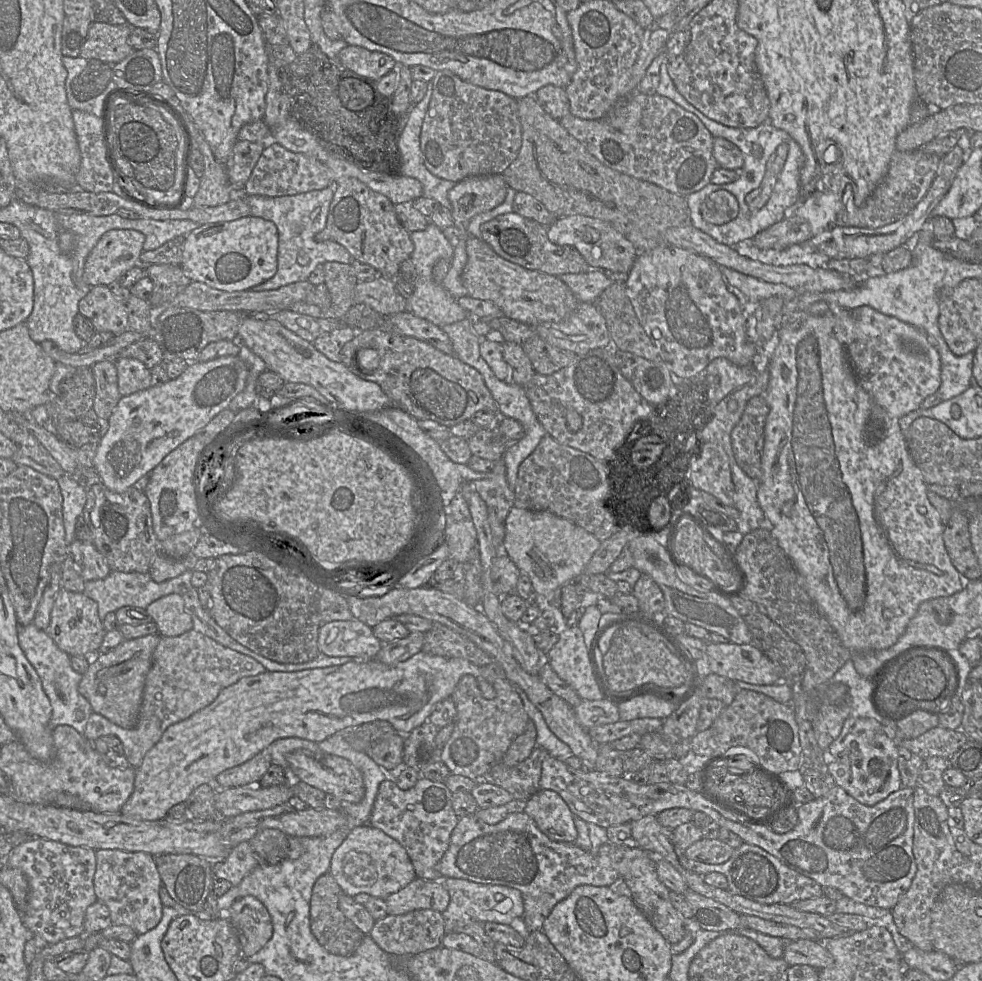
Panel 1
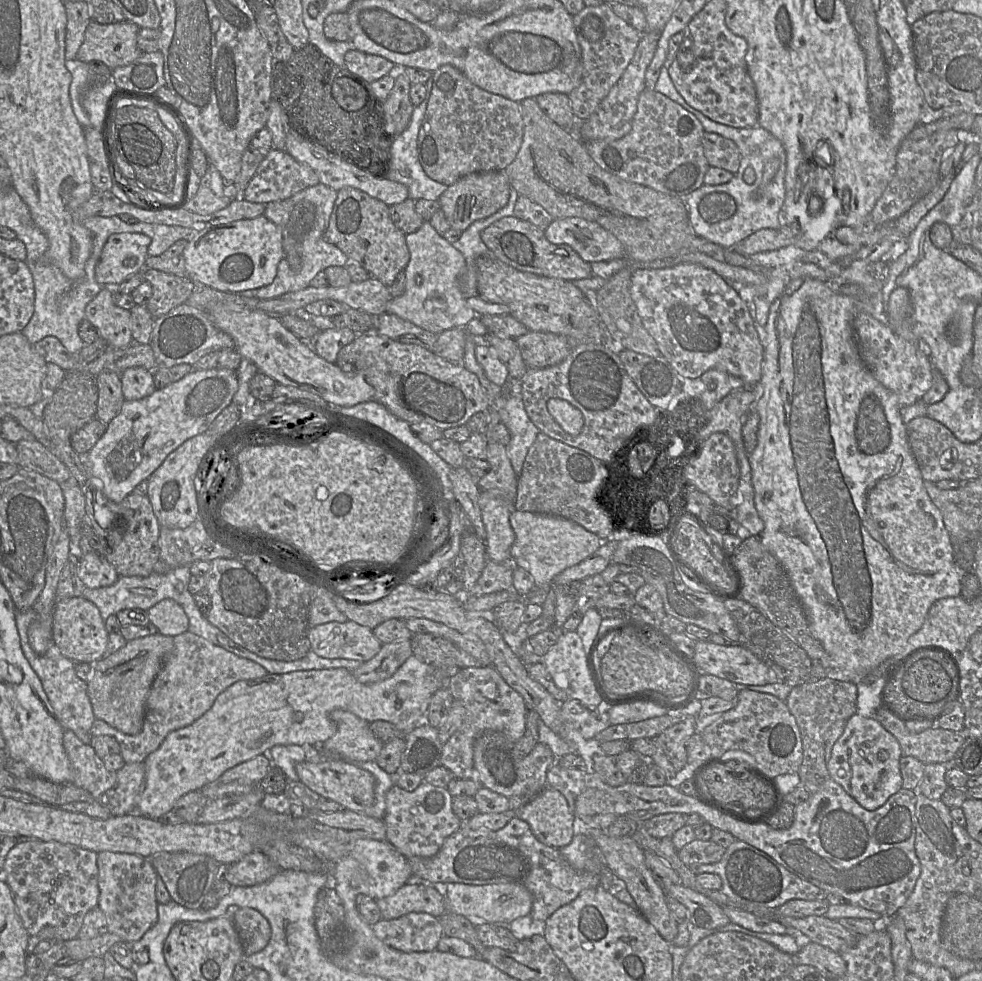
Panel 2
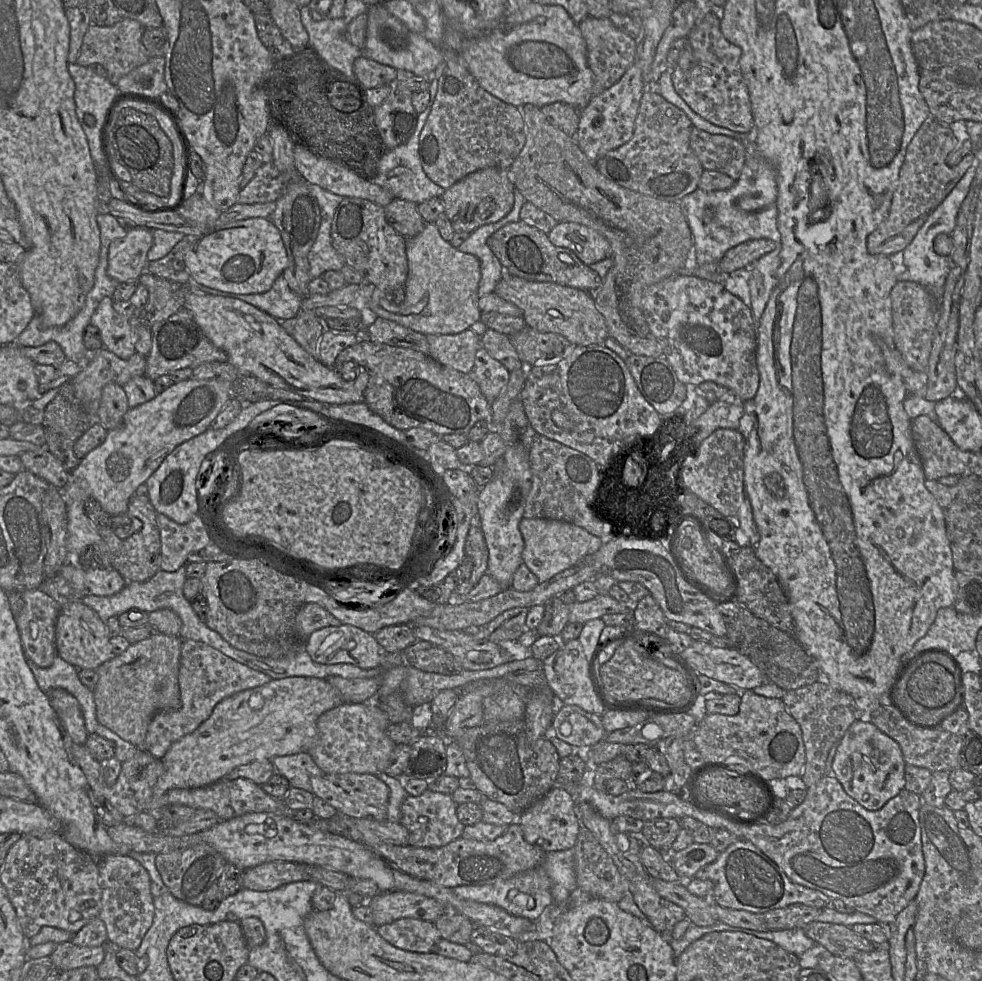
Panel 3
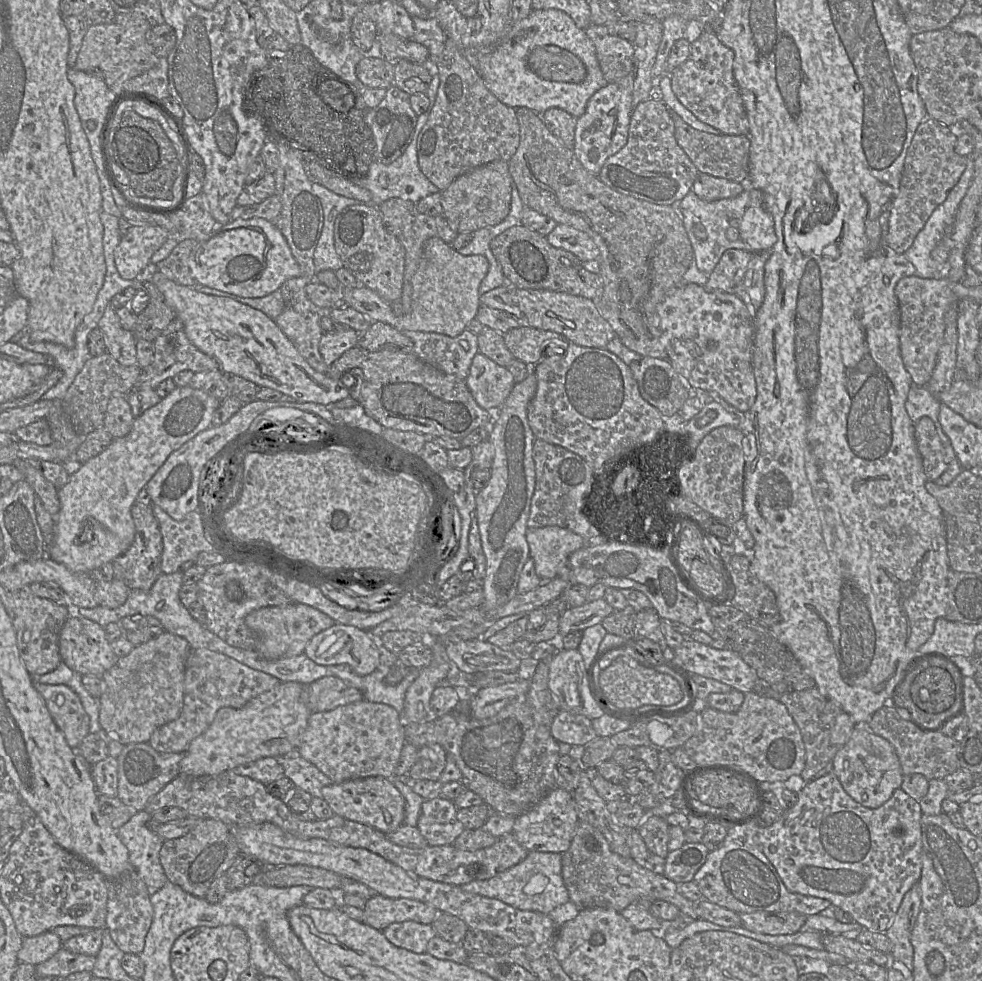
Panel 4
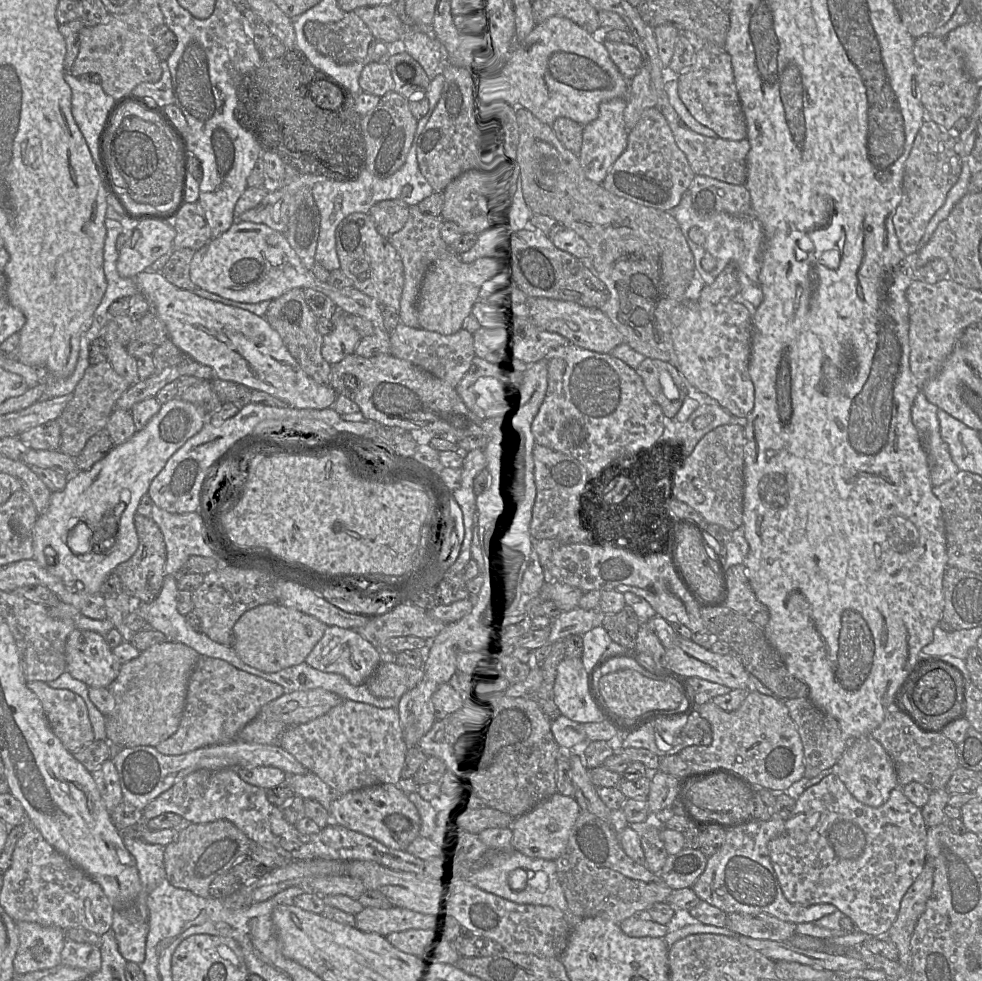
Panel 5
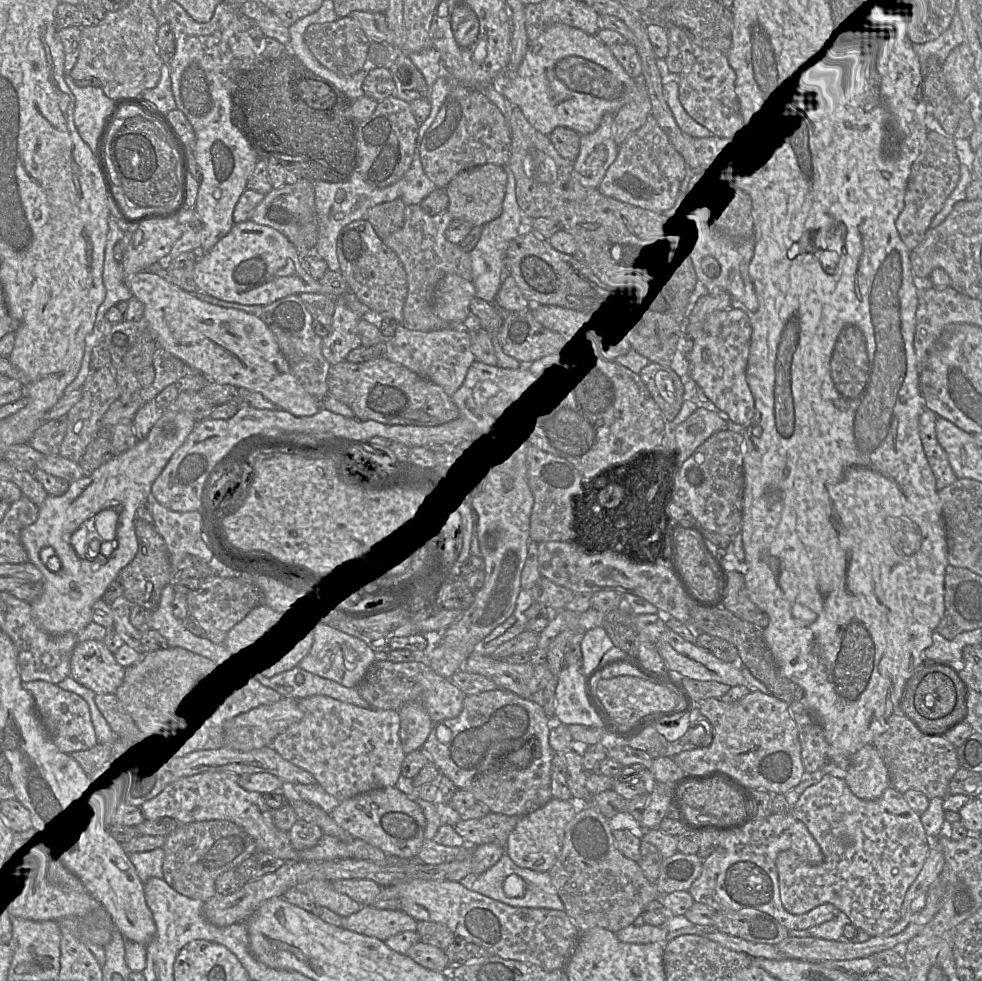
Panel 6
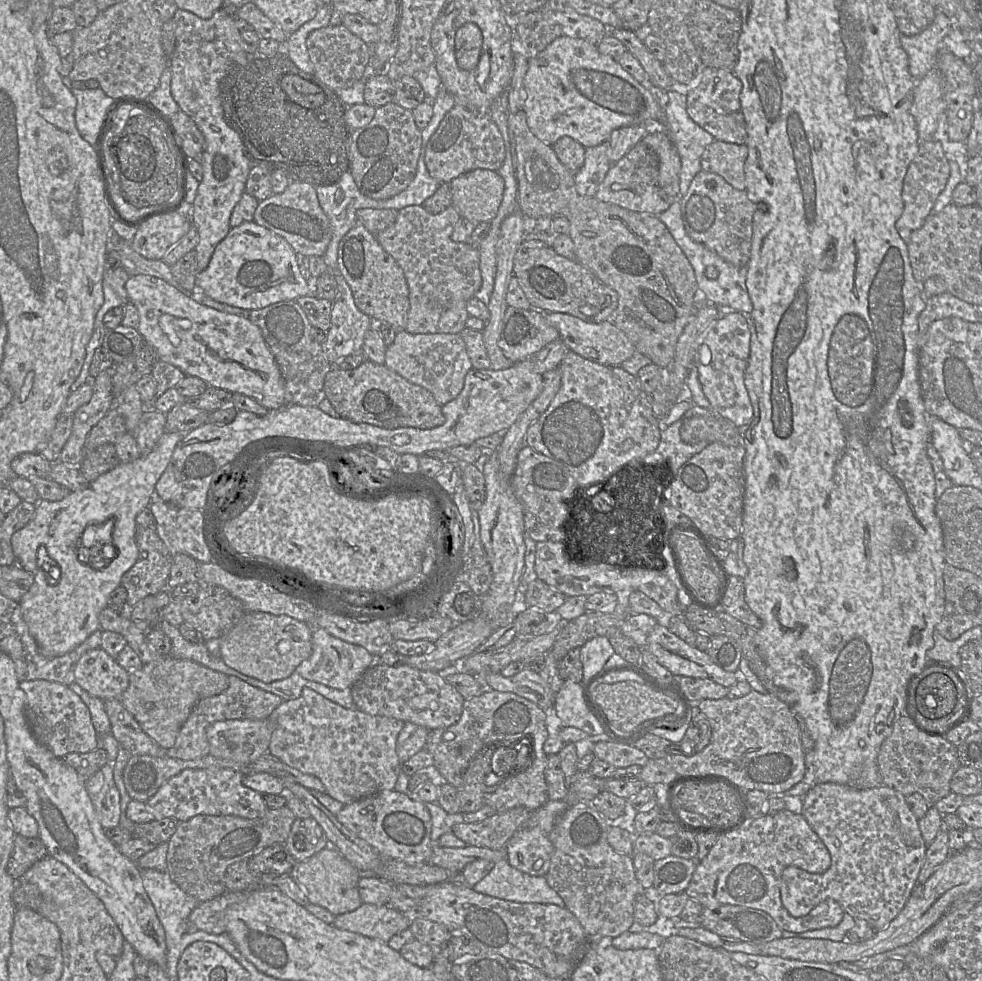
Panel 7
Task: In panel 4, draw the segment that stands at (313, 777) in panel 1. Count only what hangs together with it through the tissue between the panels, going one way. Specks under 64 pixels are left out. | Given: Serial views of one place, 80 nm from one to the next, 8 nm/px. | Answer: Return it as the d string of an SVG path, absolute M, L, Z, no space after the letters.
M367 777L331 783L322 788L321 795L335 815L370 826L385 835L403 825L405 799L389 779Z

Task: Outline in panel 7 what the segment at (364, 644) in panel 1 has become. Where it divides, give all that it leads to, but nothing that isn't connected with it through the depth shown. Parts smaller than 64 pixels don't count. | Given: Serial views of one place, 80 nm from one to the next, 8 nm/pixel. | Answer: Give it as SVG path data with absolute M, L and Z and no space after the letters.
M313 628L312 653L295 672L304 679L343 690L351 688L375 661L376 658L365 648L336 638L323 628Z

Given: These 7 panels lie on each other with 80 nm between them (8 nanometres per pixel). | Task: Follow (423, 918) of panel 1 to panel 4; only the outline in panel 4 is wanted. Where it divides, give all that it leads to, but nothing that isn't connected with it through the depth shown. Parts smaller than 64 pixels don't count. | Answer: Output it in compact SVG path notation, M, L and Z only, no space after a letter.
M415 921L392 923L382 933L395 946L414 953L425 953L429 940L437 935L431 924Z

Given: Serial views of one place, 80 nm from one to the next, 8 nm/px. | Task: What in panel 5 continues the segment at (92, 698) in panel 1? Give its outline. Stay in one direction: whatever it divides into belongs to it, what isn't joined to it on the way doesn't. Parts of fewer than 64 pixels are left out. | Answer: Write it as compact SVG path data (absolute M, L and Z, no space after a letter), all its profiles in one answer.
M166 640L121 664L117 678L109 686L115 708L105 716L106 740L119 747L156 747L172 736L183 714L189 678L200 657L191 647Z

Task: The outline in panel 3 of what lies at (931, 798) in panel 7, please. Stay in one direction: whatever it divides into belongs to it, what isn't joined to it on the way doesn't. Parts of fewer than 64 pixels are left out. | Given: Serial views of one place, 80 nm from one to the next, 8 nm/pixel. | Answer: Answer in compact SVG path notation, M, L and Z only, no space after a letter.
M889 700L867 717L881 732L892 738L901 748L905 764L926 768L931 772L950 772L959 767L959 756L964 745L964 737L937 727L920 727L908 721L900 710Z

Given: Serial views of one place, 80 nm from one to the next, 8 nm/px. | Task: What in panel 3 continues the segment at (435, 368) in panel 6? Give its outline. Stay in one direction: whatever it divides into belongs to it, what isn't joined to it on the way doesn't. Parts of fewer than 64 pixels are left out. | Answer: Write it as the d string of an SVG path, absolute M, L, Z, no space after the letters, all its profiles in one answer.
M471 329L457 334L428 334L428 355L442 365L470 374L476 352L482 347L480 337Z

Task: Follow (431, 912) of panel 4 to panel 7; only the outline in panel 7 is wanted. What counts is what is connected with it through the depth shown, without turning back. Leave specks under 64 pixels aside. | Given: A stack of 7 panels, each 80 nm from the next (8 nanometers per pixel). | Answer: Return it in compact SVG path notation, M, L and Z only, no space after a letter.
M363 904L356 910L335 917L333 926L387 942L409 929L411 916L389 905Z

